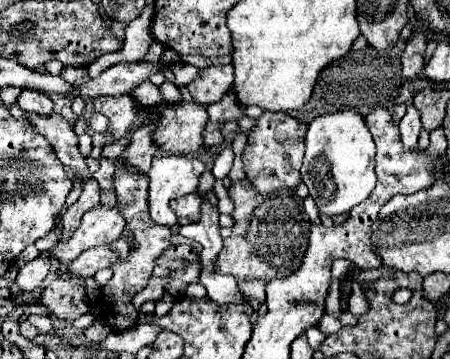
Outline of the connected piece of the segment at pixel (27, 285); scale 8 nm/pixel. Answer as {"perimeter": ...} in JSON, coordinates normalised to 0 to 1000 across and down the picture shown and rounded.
{"perimeter":[[[84,710],[80,721],[71,721],[67,733],[58,733],[36,772],[40,799],[53,816],[71,816],[76,805],[84,805],[98,783],[98,772],[111,760],[111,716],[107,710]]]}

